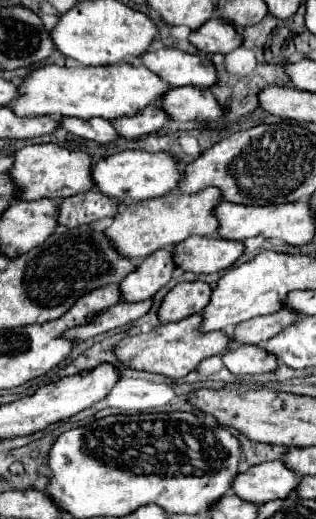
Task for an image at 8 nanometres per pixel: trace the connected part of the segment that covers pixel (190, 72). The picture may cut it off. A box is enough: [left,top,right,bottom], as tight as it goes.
[143,48,217,88]

